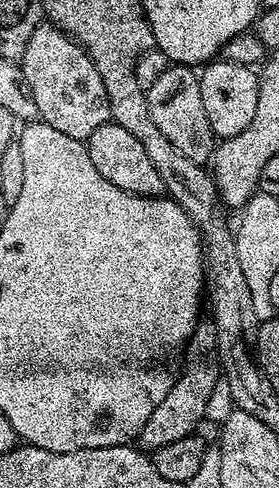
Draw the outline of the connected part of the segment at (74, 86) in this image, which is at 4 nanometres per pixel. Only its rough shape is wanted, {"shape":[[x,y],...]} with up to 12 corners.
{"shape":[[54,24],[21,67],[38,119],[86,142],[111,120],[105,82]]}

